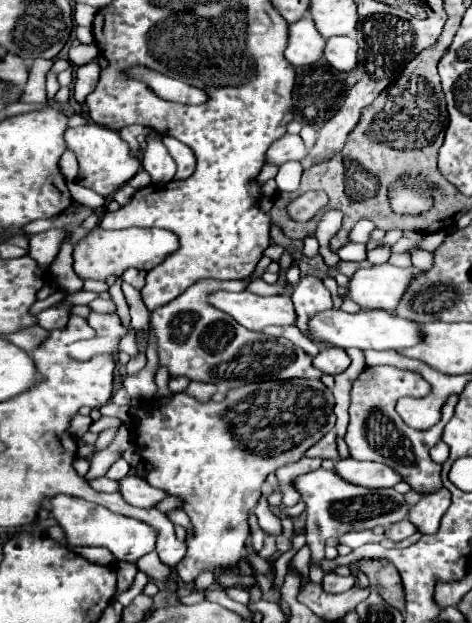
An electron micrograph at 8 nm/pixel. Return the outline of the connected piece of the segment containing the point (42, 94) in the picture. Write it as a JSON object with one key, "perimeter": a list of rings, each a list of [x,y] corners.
{"perimeter":[[[36,60],[28,74],[28,82],[24,86],[22,102],[46,102],[46,74],[52,68],[54,60]]]}

